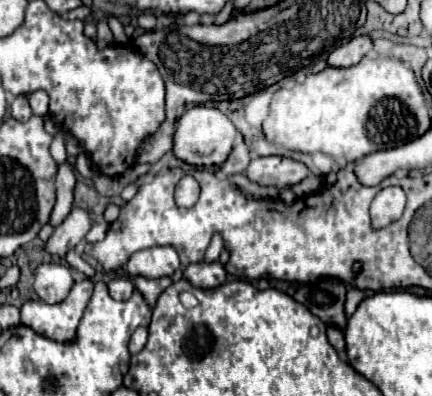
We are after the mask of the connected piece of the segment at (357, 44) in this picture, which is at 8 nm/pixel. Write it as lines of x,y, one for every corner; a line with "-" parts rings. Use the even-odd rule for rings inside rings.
360,35
360,37
354,37
350,39
348,43
340,45
338,49
334,49
326,63
328,67
352,67
356,63
360,63
360,59
364,55
368,55
368,51
372,49
372,39
368,35

